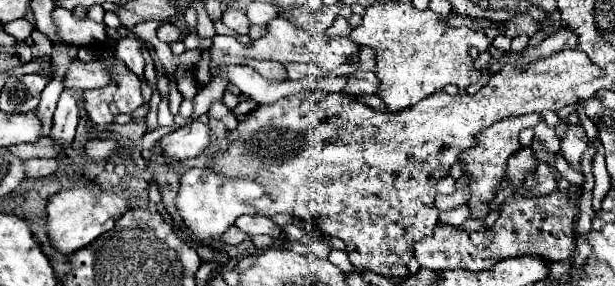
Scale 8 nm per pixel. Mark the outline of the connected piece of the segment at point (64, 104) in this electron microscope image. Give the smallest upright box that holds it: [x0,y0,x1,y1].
[51,89,79,147]

